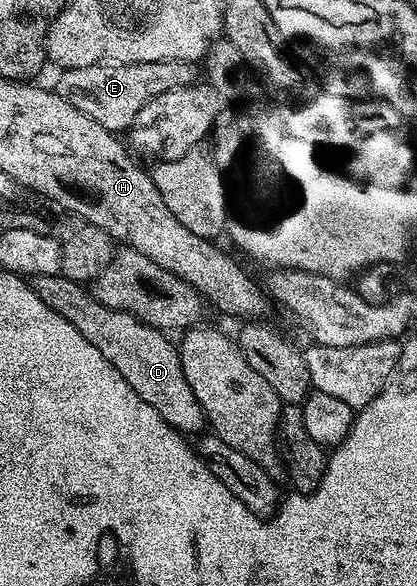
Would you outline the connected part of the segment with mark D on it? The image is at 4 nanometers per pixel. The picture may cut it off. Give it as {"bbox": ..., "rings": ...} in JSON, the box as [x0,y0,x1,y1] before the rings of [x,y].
{"bbox":[29,273,205,433],"rings":[[[62,273],[57,275],[33,275],[29,282],[37,297],[45,301],[53,313],[61,313],[63,321],[71,326],[73,331],[79,334],[80,339],[87,342],[87,346],[93,348],[96,355],[100,355],[104,363],[108,363],[112,371],[119,374],[121,379],[127,382],[128,387],[133,389],[137,397],[141,397],[143,403],[153,405],[166,423],[175,428],[180,433],[187,431],[199,431],[205,427],[203,410],[193,397],[193,389],[189,389],[189,381],[185,381],[185,373],[181,369],[181,357],[179,356],[178,346],[174,342],[170,343],[168,336],[157,330],[156,327],[149,326],[145,321],[141,321],[136,315],[130,315],[117,309],[109,309],[109,305],[101,305],[94,295],[84,284],[74,283],[71,279],[66,279]]]}

